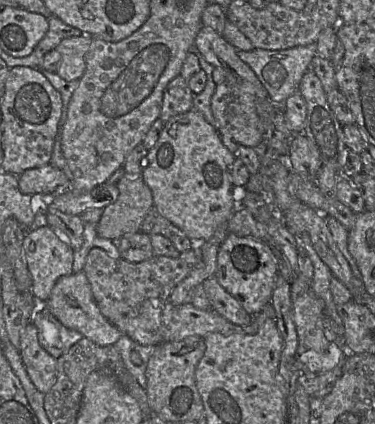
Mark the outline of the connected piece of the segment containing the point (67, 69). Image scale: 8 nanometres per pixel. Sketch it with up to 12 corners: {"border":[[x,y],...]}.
{"border":[[92,37],[64,39],[57,73],[78,80],[86,69]]}

